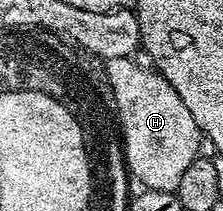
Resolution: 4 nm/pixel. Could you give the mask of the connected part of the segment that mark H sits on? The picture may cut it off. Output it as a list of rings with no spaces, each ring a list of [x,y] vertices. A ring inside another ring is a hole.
[[[122,57],[111,61],[108,77],[110,79],[112,94],[117,108],[117,123],[120,125],[120,137],[122,150],[125,153],[125,167],[128,172],[139,180],[143,189],[164,190],[165,192],[177,192],[180,186],[180,178],[184,170],[192,166],[192,162],[199,159],[198,152],[204,145],[202,131],[196,126],[196,118],[188,111],[188,106],[180,102],[180,94],[172,90],[172,86],[153,67],[145,63],[137,64],[137,59]]]

